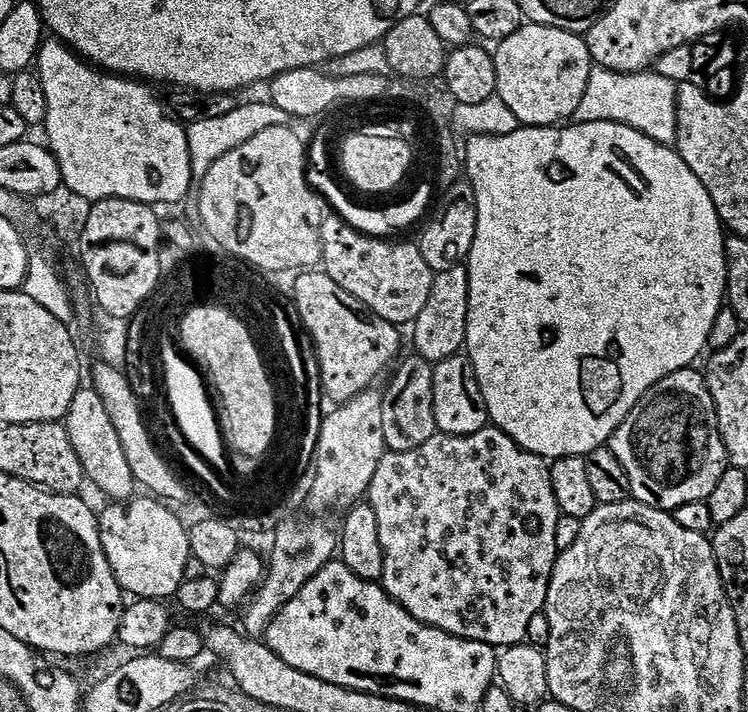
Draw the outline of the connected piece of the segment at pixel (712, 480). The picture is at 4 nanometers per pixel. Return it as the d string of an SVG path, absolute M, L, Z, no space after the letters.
M685 370L677 372L674 380L675 383L680 383L680 388L686 395L692 396L689 400L652 400L636 409L632 415L627 416L622 422L622 426L612 435L610 441L610 451L617 462L624 467L624 472L628 476L628 486L630 489L631 499L637 500L640 504L645 504L648 508L661 508L662 511L668 514L675 513L677 508L686 506L687 504L703 504L708 501L714 494L714 490L718 486L718 482L722 478L722 474L729 468L728 451L724 445L724 437L720 435L720 423L716 417L716 404L712 400L712 395L708 393L706 380L703 375L695 376L695 371Z

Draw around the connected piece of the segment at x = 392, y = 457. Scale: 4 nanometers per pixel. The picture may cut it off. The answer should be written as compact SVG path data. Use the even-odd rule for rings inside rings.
M495 426L483 428L473 436L444 436L431 444L425 444L417 452L388 452L374 474L374 482L368 488L366 500L371 504L374 514L380 512L378 532L384 532L382 550L388 548L388 558L384 561L388 567L388 583L382 587L385 592L392 588L390 592L396 592L396 597L400 596L396 603L404 600L403 608L429 628L437 628L462 639L492 644L497 650L507 650L525 643L524 635L532 619L539 617L544 610L548 579L552 576L552 567L556 565L558 555L556 527L562 521L560 505L556 502L556 492L552 488L550 468L541 456L522 451L506 433Z

